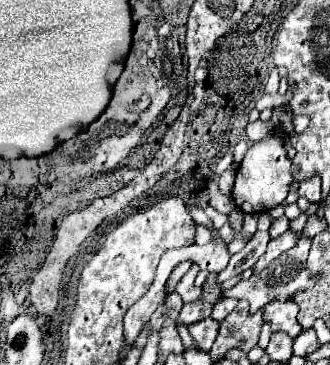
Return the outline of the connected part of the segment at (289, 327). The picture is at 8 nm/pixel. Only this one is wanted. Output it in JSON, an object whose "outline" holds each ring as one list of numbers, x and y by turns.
{"outline":[[292,299,282,301,282,303,274,301,264,307,264,321,270,323,272,333,284,331,292,339,302,331,300,323,296,321,296,315,298,315,298,305]]}

